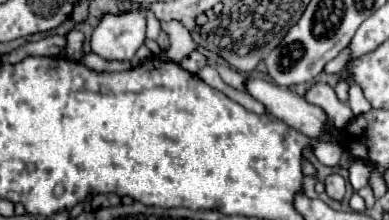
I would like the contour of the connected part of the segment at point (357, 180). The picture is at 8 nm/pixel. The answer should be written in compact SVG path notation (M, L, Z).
M356 160L352 166L350 166L350 184L354 190L360 190L362 186L368 184L368 178L370 178L370 172L372 172L372 166L366 162L366 160Z

